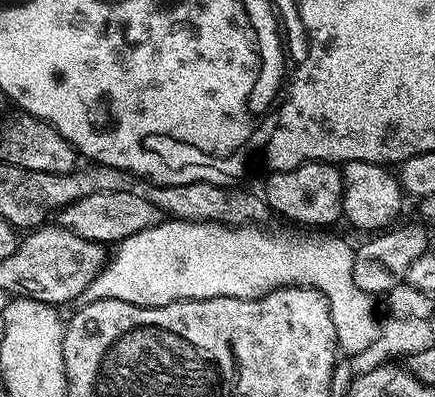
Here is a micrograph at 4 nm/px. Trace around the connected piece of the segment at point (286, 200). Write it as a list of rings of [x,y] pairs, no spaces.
[[[304,162],[292,170],[278,170],[267,175],[268,194],[266,201],[273,211],[278,210],[288,218],[298,222],[306,222],[307,227],[328,226],[331,222],[341,221],[344,218],[344,188],[345,180],[339,165],[331,162]]]

